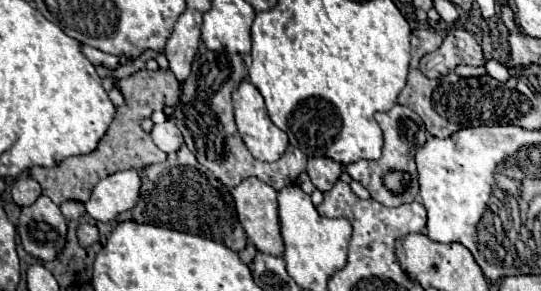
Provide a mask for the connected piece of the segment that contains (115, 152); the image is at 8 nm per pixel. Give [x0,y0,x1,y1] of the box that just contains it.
[29,69,181,205]

